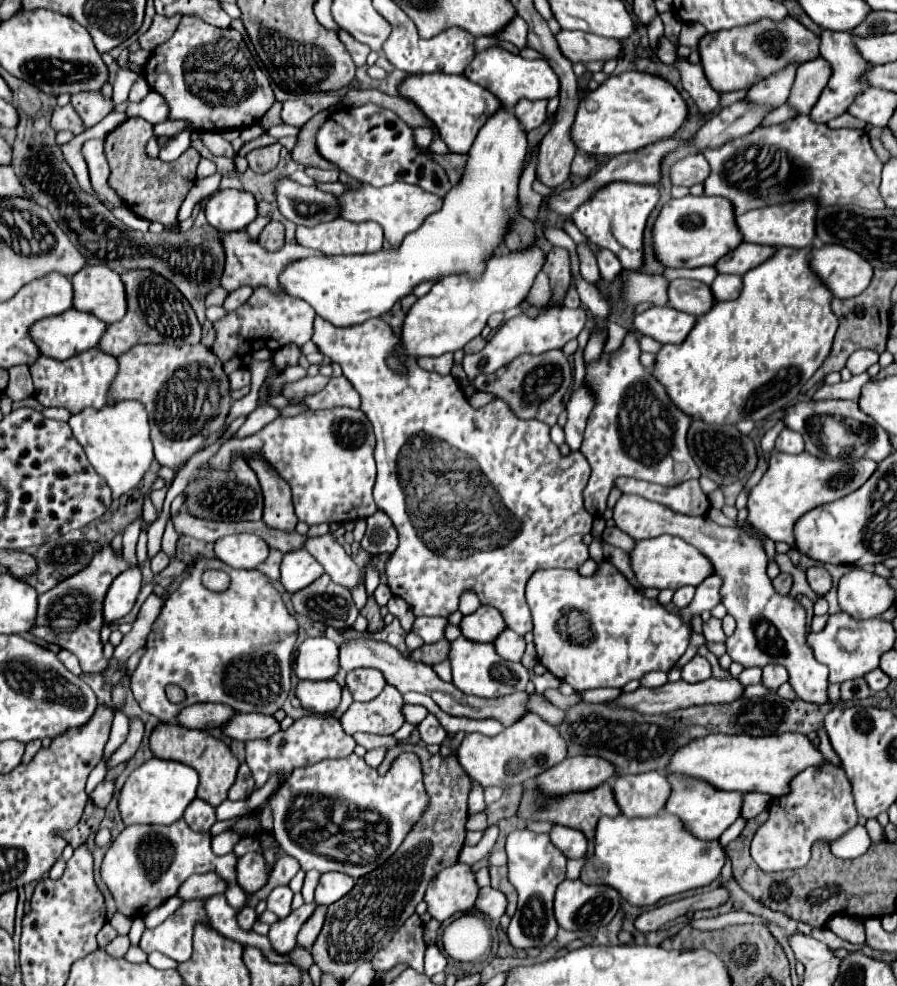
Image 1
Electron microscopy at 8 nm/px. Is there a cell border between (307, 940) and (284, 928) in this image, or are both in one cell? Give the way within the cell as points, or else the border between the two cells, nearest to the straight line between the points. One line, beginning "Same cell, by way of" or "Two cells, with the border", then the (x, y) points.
Two cells, with the border (296, 945), (296, 938), (301, 927), (318, 909), (318, 906)

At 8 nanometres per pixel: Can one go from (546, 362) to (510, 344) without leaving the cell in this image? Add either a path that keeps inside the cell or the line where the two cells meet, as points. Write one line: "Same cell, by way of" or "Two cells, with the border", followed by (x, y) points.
Two cells, with the border (484, 374), (494, 373), (502, 369), (507, 363), (514, 361), (515, 357), (518, 357), (520, 354), (541, 354), (546, 353), (548, 350), (563, 349)

